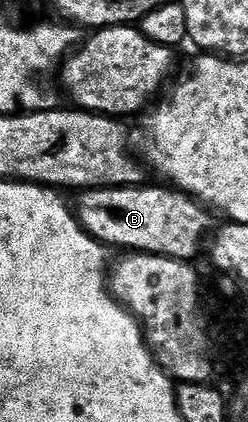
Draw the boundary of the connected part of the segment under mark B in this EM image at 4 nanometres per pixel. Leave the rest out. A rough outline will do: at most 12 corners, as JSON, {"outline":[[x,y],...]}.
{"outline":[[167,185],[96,187],[74,204],[108,248],[194,260],[212,212]]}

